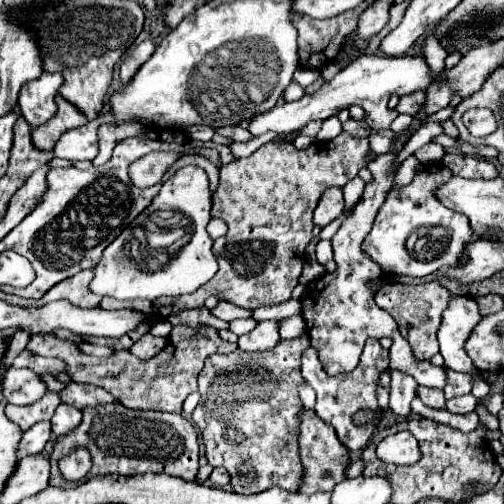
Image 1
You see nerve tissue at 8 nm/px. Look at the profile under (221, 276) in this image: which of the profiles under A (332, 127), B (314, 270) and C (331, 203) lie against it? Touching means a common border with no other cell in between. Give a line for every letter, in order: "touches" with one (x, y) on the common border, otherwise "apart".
A: touches (330, 139)
B: touches (301, 271)
C: touches (319, 200)

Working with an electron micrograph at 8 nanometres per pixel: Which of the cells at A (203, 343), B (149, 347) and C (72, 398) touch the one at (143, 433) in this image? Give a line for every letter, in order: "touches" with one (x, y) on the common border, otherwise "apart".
A: touches (147, 409)
B: apart
C: touches (98, 405)

